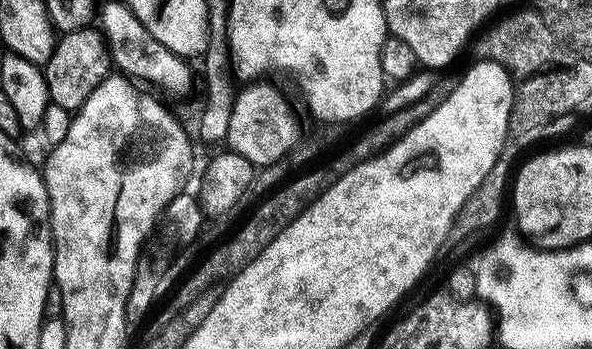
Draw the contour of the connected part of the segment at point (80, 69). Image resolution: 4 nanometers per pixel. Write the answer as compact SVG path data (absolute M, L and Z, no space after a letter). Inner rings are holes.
M94 27L61 34L54 42L52 59L48 59L44 72L51 102L71 111L78 110L104 78L111 76L110 48L105 37Z

